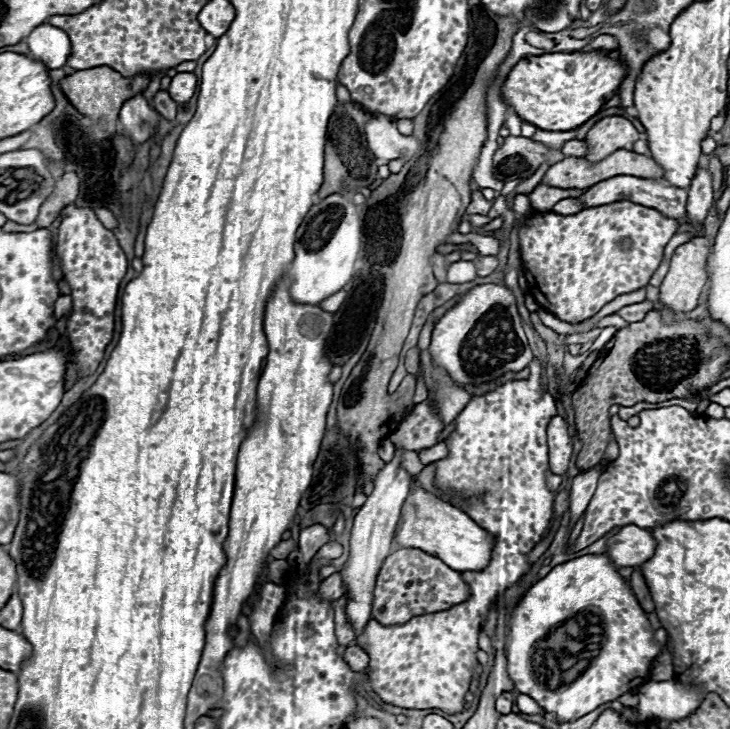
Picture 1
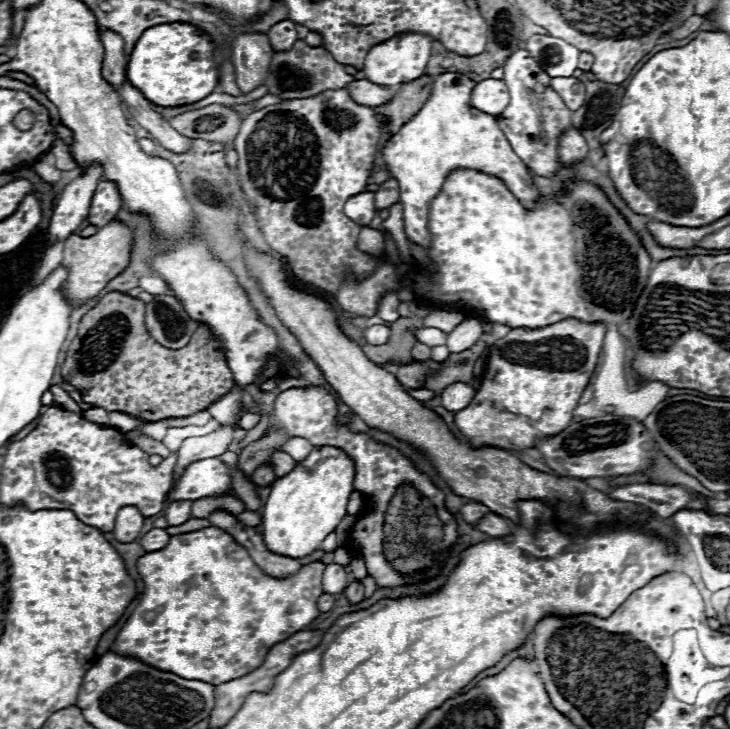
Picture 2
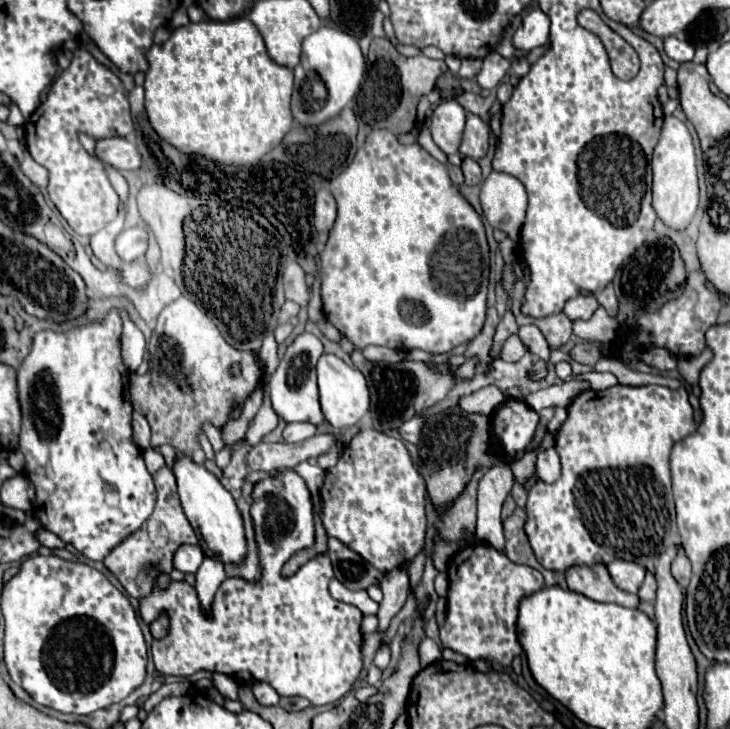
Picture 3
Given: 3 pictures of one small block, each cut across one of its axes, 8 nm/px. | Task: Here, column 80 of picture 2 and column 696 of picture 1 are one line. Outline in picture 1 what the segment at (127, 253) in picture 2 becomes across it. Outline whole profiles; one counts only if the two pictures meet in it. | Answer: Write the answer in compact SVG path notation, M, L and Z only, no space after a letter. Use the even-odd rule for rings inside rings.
M706 236L692 238L690 242L676 248L676 252L670 260L670 270L668 270L668 274L660 286L660 302L666 308L670 308L674 312L690 312L696 308L698 296L700 296L704 284L708 282L708 272L706 272L708 254L710 254L710 244L708 244Z

